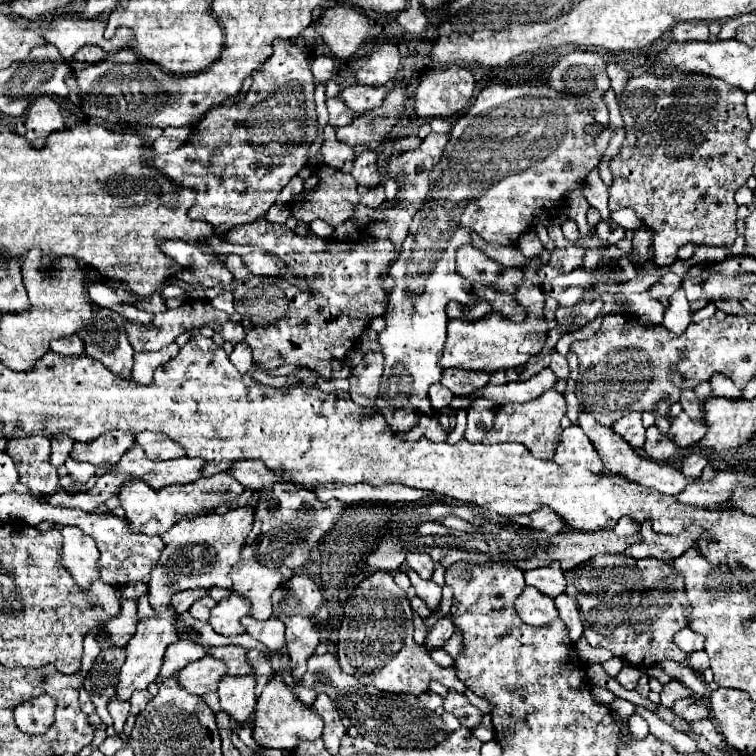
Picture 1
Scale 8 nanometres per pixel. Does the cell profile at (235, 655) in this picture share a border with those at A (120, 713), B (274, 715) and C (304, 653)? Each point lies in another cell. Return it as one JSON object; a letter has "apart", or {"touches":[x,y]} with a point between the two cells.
{"A":"apart","B":"apart","C":"apart"}

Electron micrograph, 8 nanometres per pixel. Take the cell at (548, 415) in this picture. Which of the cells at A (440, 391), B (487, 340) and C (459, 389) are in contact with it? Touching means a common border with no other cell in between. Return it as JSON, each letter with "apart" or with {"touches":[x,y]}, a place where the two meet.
{"A":"apart","B":"apart","C":"apart"}

